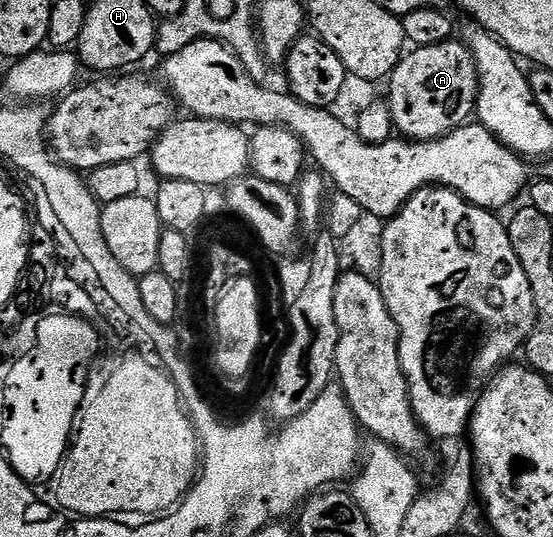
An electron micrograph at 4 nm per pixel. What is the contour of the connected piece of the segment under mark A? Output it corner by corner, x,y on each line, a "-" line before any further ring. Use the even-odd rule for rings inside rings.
450,41
430,47
414,46
412,50
402,58
387,80
387,102
394,128
404,138
428,141
466,126
477,105
477,66
469,48
464,42

